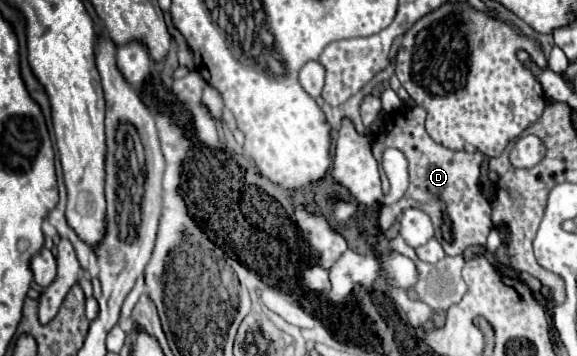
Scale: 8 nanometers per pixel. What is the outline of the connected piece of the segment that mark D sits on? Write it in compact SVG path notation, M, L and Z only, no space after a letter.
M412 107L408 111L394 113L388 119L386 129L372 143L376 155L382 155L386 147L400 149L408 159L408 171L410 171L408 191L394 205L386 205L380 209L378 225L382 231L388 231L388 227L398 219L404 207L418 207L432 219L432 225L436 229L436 239L444 247L446 255L462 255L464 249L470 245L486 245L486 237L494 229L492 207L478 187L480 165L484 155L450 151L438 145L424 129L424 115L426 111L422 107Z

